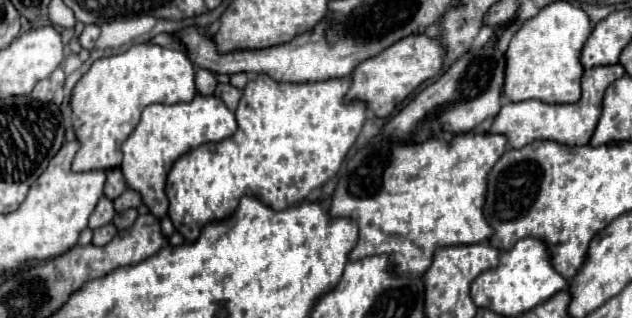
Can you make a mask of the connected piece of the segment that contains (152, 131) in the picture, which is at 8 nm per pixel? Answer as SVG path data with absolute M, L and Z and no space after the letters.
M195 96L187 104L151 104L143 110L141 120L133 134L123 142L123 164L121 172L127 186L141 194L143 204L157 216L159 222L167 214L167 196L165 196L165 180L173 166L173 162L185 152L205 144L205 142L221 142L235 134L237 122L235 114L215 96Z

